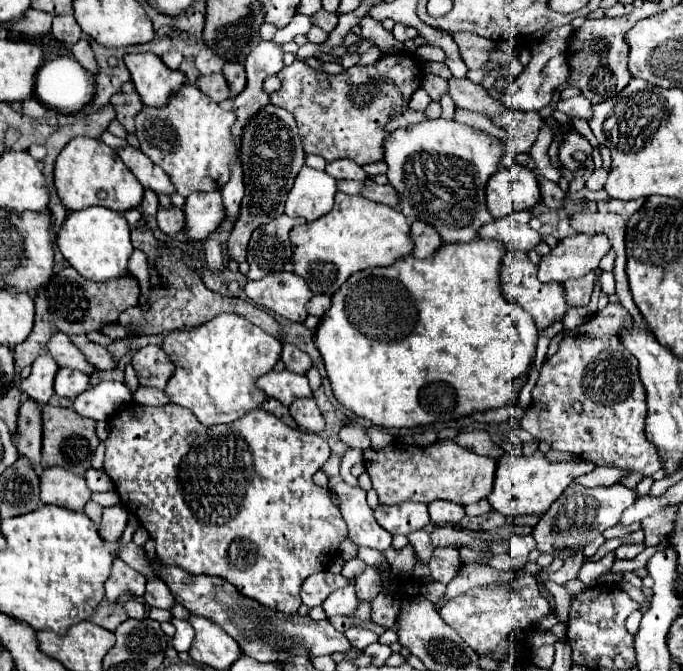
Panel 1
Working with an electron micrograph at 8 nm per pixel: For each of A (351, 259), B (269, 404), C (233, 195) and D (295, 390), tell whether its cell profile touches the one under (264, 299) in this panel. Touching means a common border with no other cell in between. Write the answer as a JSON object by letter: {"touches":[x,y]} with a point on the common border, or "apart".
{"A":{"touches":[305,282]},"B":"apart","C":"apart","D":"apart"}

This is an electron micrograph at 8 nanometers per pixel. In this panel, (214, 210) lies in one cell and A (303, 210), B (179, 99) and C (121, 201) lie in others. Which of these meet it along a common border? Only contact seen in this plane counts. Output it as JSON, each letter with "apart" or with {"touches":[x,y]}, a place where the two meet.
{"A":"apart","B":{"touches":[203,191]},"C":"apart"}

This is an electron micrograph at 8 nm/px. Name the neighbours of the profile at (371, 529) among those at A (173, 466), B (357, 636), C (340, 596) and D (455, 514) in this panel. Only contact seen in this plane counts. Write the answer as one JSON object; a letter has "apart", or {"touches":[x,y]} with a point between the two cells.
{"A":{"touches":[343,520]},"B":"apart","C":"apart","D":"apart"}

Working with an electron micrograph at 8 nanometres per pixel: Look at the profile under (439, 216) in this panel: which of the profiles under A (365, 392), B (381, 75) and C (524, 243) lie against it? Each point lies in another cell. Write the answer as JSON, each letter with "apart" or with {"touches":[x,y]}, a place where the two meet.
{"A":{"touches":[461,242]},"B":{"touches":[383,146]},"C":{"touches":[485,224]}}

